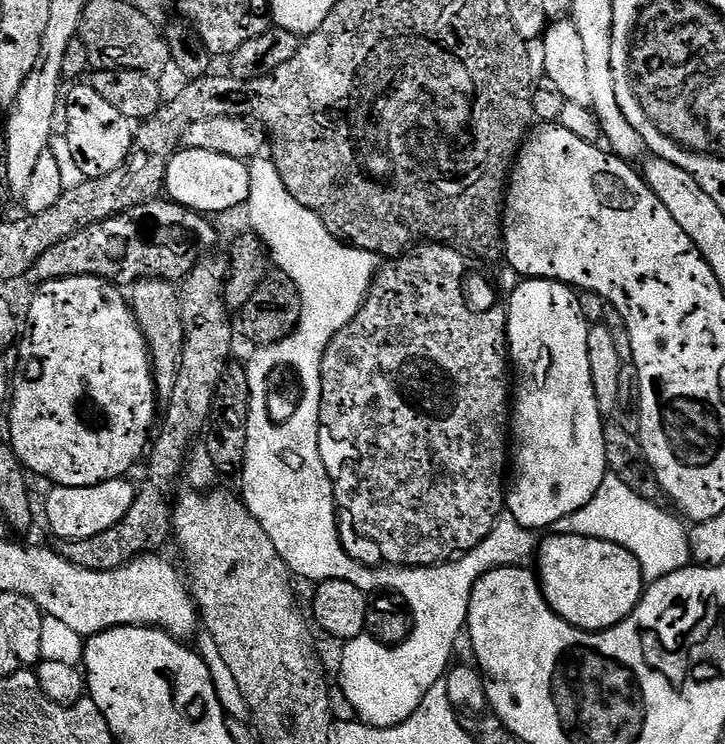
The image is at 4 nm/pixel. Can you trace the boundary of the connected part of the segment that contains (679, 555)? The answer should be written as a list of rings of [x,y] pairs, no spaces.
[[[608,474],[590,502],[562,518],[554,528],[561,536],[585,536],[614,542],[634,554],[645,581],[661,580],[689,567],[692,551],[688,545],[685,521],[675,520],[670,513],[663,512],[660,506],[651,500],[638,498],[638,494],[634,494],[634,490],[630,490],[630,486],[622,482],[622,478]]]

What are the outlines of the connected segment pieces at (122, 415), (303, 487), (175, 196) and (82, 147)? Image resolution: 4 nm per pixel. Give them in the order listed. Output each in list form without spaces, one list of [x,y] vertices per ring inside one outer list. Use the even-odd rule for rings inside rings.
[[[75,276],[74,278],[62,278],[61,280],[55,280],[54,282],[46,282],[45,284],[39,285],[35,289],[36,297],[32,300],[32,305],[28,308],[28,324],[26,320],[26,327],[22,332],[22,339],[19,341],[18,349],[20,348],[20,365],[14,368],[14,375],[10,380],[10,407],[7,409],[6,415],[8,415],[8,436],[7,439],[10,441],[12,449],[16,451],[17,458],[20,459],[21,464],[24,465],[25,469],[33,477],[45,476],[48,480],[53,480],[51,483],[53,485],[62,488],[81,488],[82,486],[94,486],[95,484],[101,484],[107,480],[119,480],[121,478],[127,477],[129,475],[128,471],[135,466],[136,463],[141,463],[142,457],[145,455],[146,449],[150,444],[150,437],[154,432],[154,423],[156,417],[154,418],[154,412],[156,407],[158,407],[158,401],[156,398],[156,387],[152,381],[152,363],[148,357],[148,347],[146,346],[146,338],[142,334],[142,330],[138,326],[138,322],[134,318],[132,313],[131,303],[126,299],[119,287],[113,286],[106,280],[100,280],[96,276]]]
[[[276,344],[268,347],[268,368],[264,364],[256,364],[256,355],[249,357],[247,368],[256,368],[256,376],[249,376],[251,394],[249,419],[247,421],[247,444],[245,460],[242,467],[244,474],[244,492],[242,499],[254,518],[270,534],[270,542],[274,542],[274,550],[286,562],[289,573],[297,577],[305,576],[311,582],[322,580],[341,580],[350,582],[350,586],[358,586],[366,594],[376,594],[383,590],[395,594],[408,603],[412,612],[412,630],[407,639],[399,646],[378,642],[365,632],[358,638],[345,641],[338,662],[338,682],[348,707],[356,712],[355,717],[363,724],[375,728],[398,726],[418,710],[422,698],[430,690],[430,686],[443,681],[450,665],[453,663],[452,651],[456,648],[456,639],[462,636],[468,623],[470,610],[470,594],[478,582],[490,570],[495,568],[515,568],[528,562],[538,552],[538,536],[535,531],[522,526],[505,510],[501,512],[496,525],[490,534],[478,546],[445,563],[431,564],[428,568],[406,568],[403,566],[383,566],[384,568],[367,568],[359,564],[354,557],[348,556],[346,549],[340,545],[340,532],[336,529],[338,505],[332,489],[332,480],[326,474],[322,462],[321,450],[318,446],[320,433],[321,410],[321,378],[312,380],[276,380],[276,360],[272,360],[272,352],[276,352]],[[288,400],[296,400],[296,408],[284,416],[284,412],[276,412],[280,404],[288,404]]]
[[[210,150],[177,151],[163,169],[167,199],[183,208],[201,214],[228,212],[231,208],[247,205],[250,194],[248,164],[242,160],[226,158],[226,154],[210,154]]]
[[[76,82],[67,89],[66,103],[62,108],[62,116],[68,119],[66,135],[70,142],[70,154],[74,157],[74,166],[82,170],[85,178],[105,176],[110,170],[118,170],[122,162],[130,154],[132,145],[133,121],[128,120],[110,102],[104,101],[92,89],[91,83]]]

